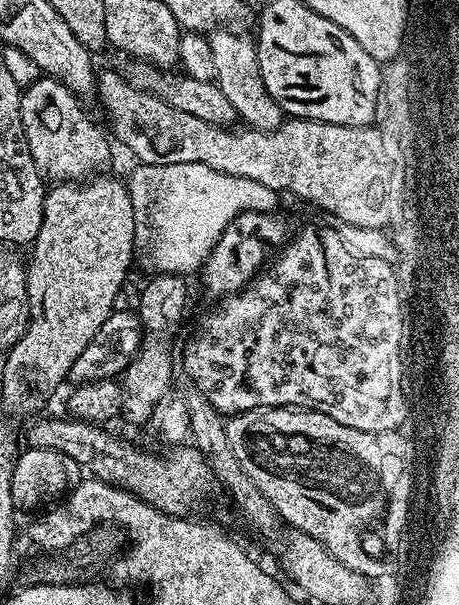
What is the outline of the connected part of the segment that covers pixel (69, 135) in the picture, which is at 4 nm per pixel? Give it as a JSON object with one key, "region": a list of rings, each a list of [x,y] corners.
{"region":[[[41,76],[21,93],[23,130],[33,155],[33,163],[51,183],[79,183],[90,178],[111,157],[108,134],[103,134],[87,118],[72,90],[62,81]]]}

